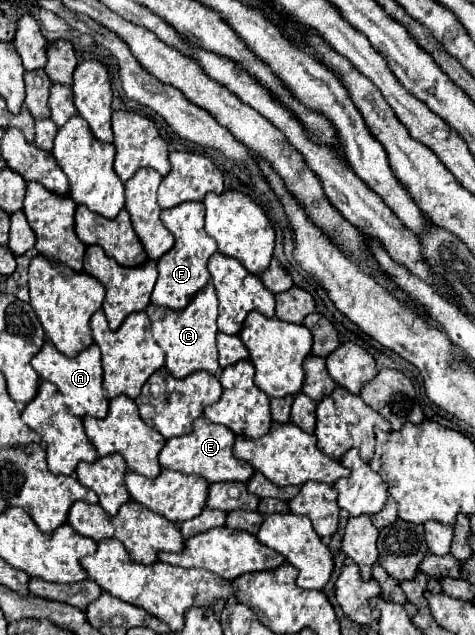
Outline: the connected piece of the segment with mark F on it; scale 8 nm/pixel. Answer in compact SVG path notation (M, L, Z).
M185 202L179 204L177 208L161 212L161 222L175 236L175 246L157 260L159 278L151 294L151 302L155 306L165 306L169 310L183 310L189 304L189 300L209 282L211 276L207 270L207 262L217 252L217 244L203 230L203 218L205 218L205 208L201 202Z

